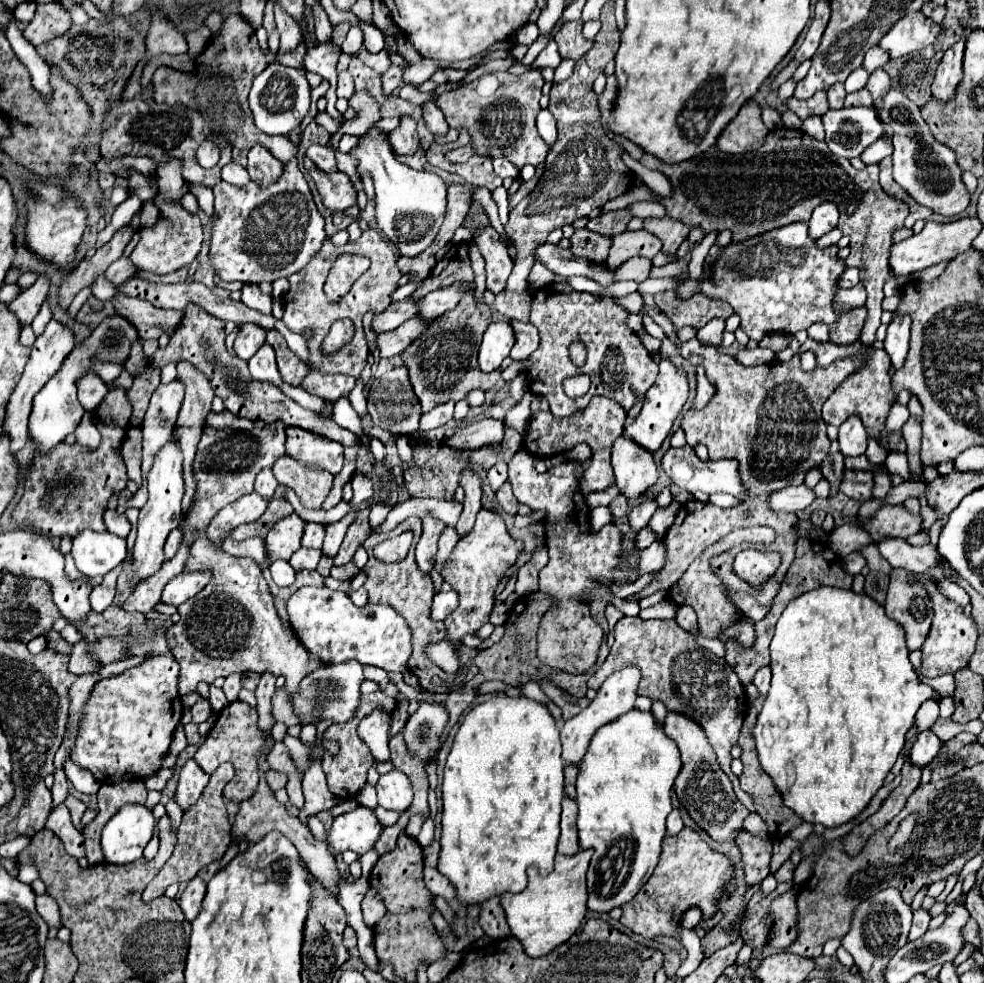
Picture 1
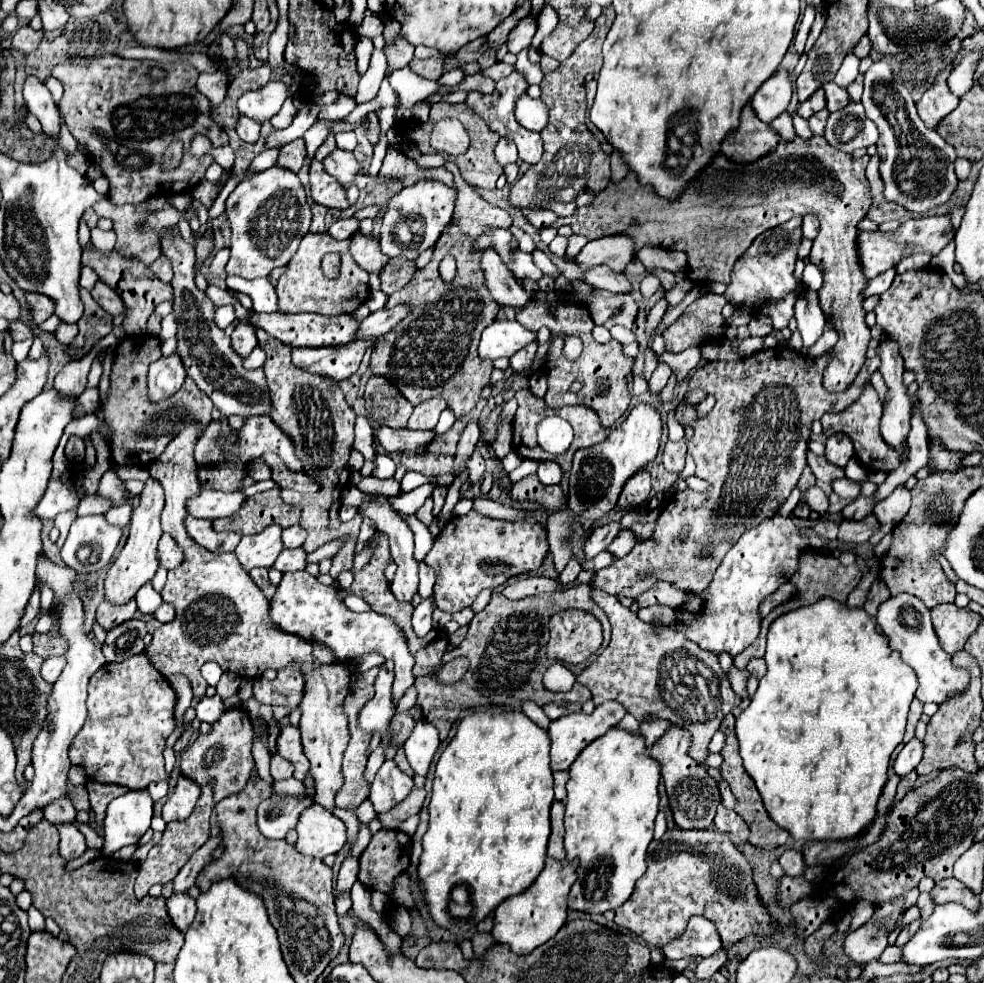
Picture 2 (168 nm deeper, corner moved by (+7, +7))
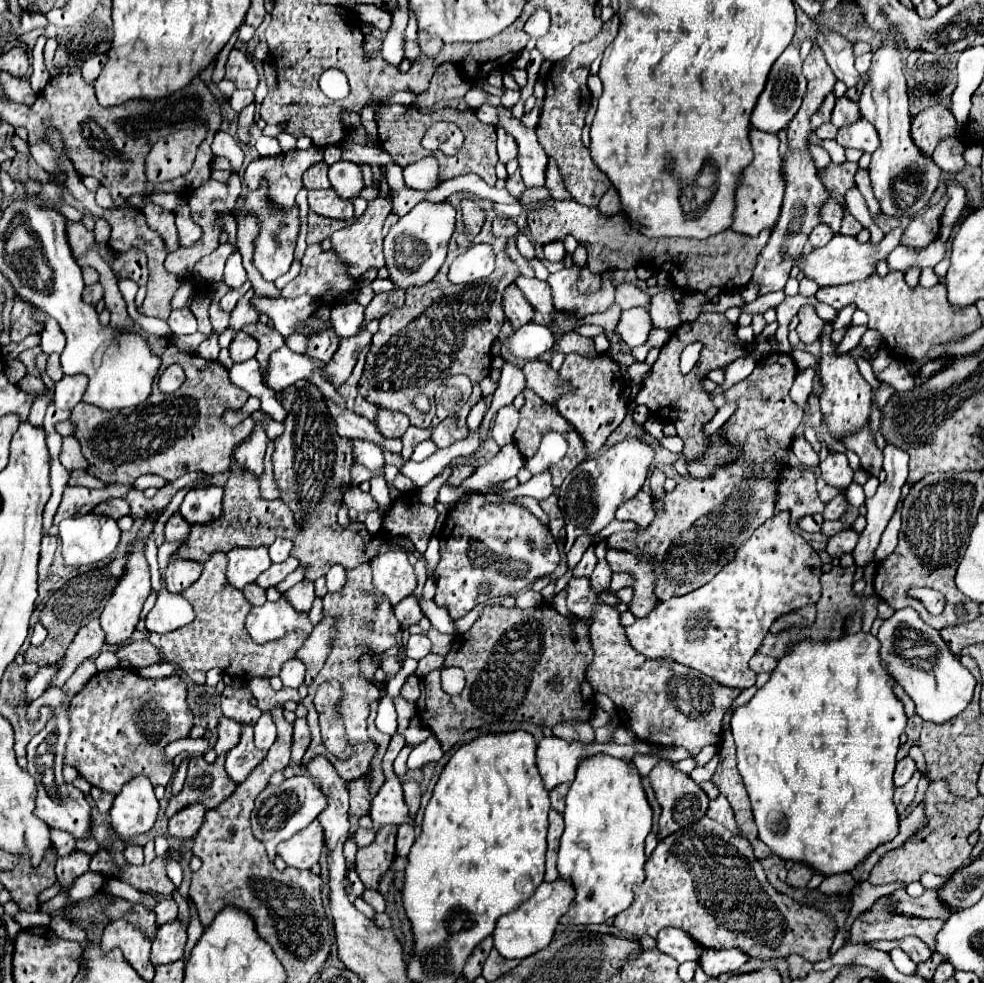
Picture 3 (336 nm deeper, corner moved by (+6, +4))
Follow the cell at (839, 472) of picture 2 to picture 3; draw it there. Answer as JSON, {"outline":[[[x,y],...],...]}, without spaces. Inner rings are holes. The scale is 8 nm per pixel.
{"outline":[[[802,433],[792,437],[792,451],[804,467],[816,467],[818,465],[818,455],[816,455],[816,451],[812,449],[812,445],[806,441],[806,437]]]}

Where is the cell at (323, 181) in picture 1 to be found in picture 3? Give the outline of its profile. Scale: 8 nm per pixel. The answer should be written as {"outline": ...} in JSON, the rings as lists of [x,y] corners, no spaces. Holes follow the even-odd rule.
{"outline":[[[332,189],[308,191],[308,207],[312,213],[330,219],[350,219],[354,213],[352,203],[340,199]]]}

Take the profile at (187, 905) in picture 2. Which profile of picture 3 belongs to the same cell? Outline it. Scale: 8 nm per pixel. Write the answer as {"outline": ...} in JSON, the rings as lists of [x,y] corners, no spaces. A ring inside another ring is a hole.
{"outline":[[[180,919],[162,925],[156,931],[156,937],[152,939],[152,953],[150,953],[152,965],[156,967],[162,963],[182,959],[184,945],[186,945],[186,927],[180,923]]]}

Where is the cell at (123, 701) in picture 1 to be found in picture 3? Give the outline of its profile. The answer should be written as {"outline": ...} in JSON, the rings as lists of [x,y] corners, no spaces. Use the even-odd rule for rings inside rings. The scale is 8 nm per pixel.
{"outline":[[[114,669],[96,673],[84,689],[72,699],[70,705],[70,737],[66,741],[64,765],[72,765],[78,773],[94,787],[100,787],[108,793],[120,793],[122,785],[128,783],[136,775],[144,775],[152,781],[152,785],[170,785],[174,775],[174,763],[166,761],[164,747],[176,739],[188,737],[192,723],[192,711],[186,703],[186,683],[178,677],[164,677],[164,679],[144,679],[130,669]]]}

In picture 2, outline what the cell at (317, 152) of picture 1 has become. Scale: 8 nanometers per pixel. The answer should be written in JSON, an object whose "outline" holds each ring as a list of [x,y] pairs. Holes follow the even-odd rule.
{"outline":[[[335,148],[327,158],[323,158],[323,168],[343,186],[349,186],[355,180],[355,174],[359,172],[359,164],[353,152],[347,152],[341,148]]]}

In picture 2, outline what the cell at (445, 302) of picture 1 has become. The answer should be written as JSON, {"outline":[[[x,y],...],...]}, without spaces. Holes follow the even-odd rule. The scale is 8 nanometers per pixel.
{"outline":[[[407,304],[377,310],[361,322],[361,328],[359,328],[355,338],[367,340],[367,338],[373,338],[373,336],[383,336],[383,334],[391,332],[401,322],[401,318],[407,318],[407,314],[411,314],[411,306],[407,306]]]}

